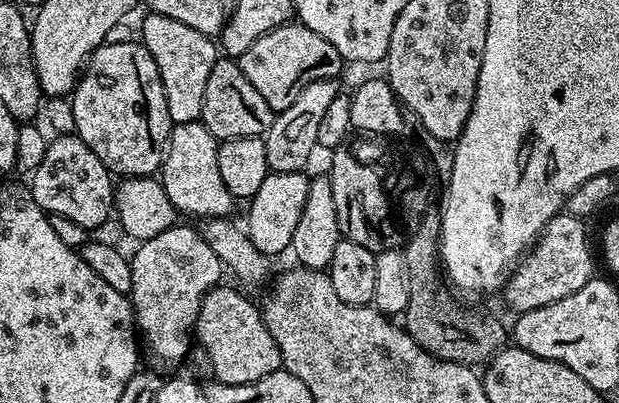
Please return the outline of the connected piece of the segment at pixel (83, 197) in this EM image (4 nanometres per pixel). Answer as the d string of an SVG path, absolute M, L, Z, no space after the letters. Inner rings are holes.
M74 133L62 135L48 143L45 157L41 160L41 165L37 165L30 179L33 201L37 201L37 205L41 205L41 209L47 212L48 216L69 217L69 221L77 221L77 225L88 229L99 227L107 218L109 220L112 218L115 201L115 187L113 182L111 183L112 172L107 170L105 164L97 157L97 153L93 153L93 149L89 149L89 145L85 145L85 141L81 141Z

